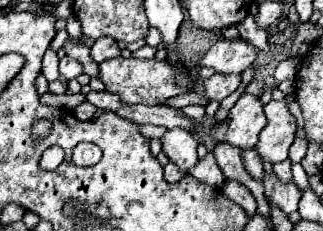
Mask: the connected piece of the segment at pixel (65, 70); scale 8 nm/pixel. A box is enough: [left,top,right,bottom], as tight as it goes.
[60,56,82,80]

